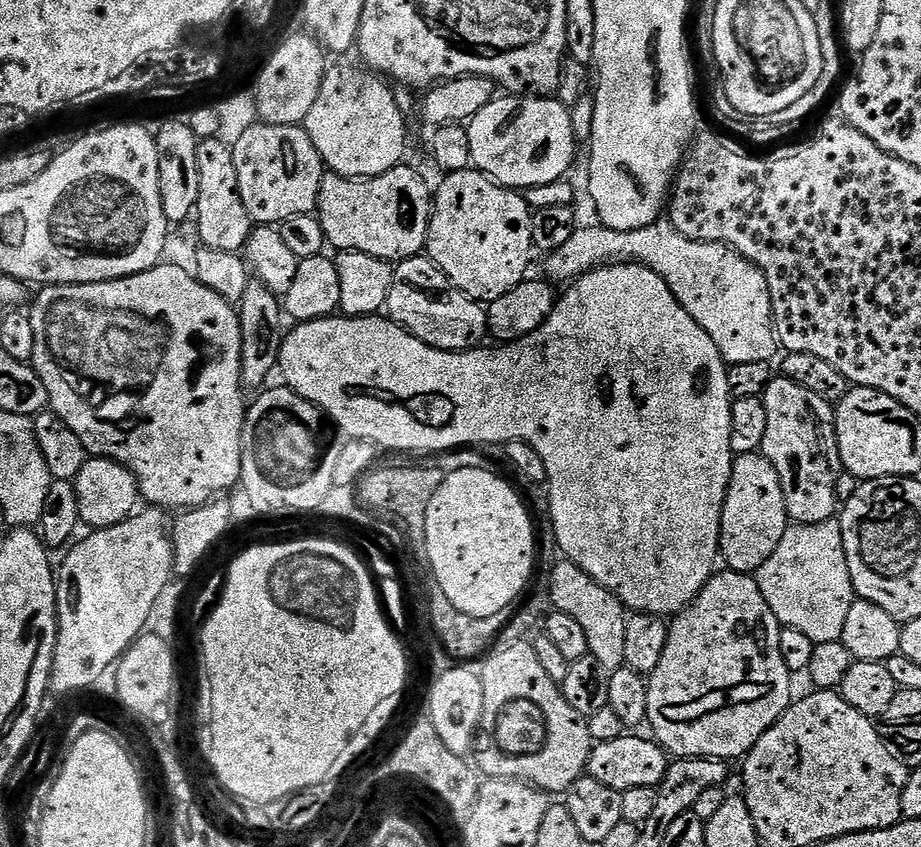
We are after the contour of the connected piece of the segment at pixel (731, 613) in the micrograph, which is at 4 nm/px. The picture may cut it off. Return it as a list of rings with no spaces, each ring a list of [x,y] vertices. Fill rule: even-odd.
[[[731,570],[723,571],[717,571],[708,579],[706,586],[700,591],[698,598],[690,607],[676,613],[668,626],[666,650],[662,650],[662,658],[658,661],[658,666],[652,671],[651,676],[647,677],[647,723],[650,728],[652,724],[653,733],[651,732],[651,735],[665,752],[676,758],[705,756],[711,760],[733,762],[732,760],[737,759],[736,761],[739,761],[748,755],[749,750],[758,742],[758,738],[762,738],[762,734],[766,734],[766,730],[770,730],[770,726],[774,726],[774,722],[778,722],[780,715],[794,700],[794,695],[792,696],[792,680],[794,680],[794,676],[793,673],[789,672],[786,662],[782,662],[782,650],[780,649],[780,629],[782,625],[778,622],[774,610],[770,610],[770,606],[766,606],[766,598],[762,598],[762,590],[758,586],[755,575]]]

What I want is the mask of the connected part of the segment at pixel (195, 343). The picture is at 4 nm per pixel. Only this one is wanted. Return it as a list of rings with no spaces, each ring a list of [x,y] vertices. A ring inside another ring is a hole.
[[[161,262],[150,270],[128,276],[125,280],[107,280],[106,282],[94,282],[93,284],[50,284],[41,287],[37,292],[40,293],[38,293],[37,296],[35,293],[34,299],[30,304],[30,315],[34,322],[34,354],[32,355],[30,363],[32,367],[36,369],[38,378],[42,378],[42,382],[46,386],[51,411],[56,412],[58,418],[62,418],[62,422],[66,422],[66,426],[70,426],[70,430],[74,430],[74,434],[78,434],[78,438],[82,438],[82,446],[86,446],[89,457],[113,460],[122,466],[126,466],[134,474],[136,484],[140,488],[141,497],[143,497],[145,501],[148,500],[147,503],[149,505],[155,506],[161,510],[169,510],[168,508],[180,508],[176,510],[201,508],[203,504],[210,504],[221,494],[224,494],[227,488],[237,487],[237,485],[240,484],[242,454],[244,453],[244,418],[246,415],[246,400],[244,404],[246,389],[242,376],[242,330],[240,329],[240,317],[237,309],[229,304],[226,298],[222,298],[218,294],[214,294],[214,290],[202,286],[202,282],[198,282],[195,275],[193,275],[189,269],[187,272],[186,269],[179,268],[176,264],[167,264],[167,262]]]

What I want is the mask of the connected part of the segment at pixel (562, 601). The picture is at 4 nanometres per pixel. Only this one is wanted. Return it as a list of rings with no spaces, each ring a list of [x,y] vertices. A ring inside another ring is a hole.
[[[563,562],[552,572],[548,580],[546,591],[552,598],[552,607],[557,612],[570,614],[581,624],[582,631],[586,633],[588,655],[598,658],[608,672],[617,672],[624,667],[626,658],[626,626],[628,616],[624,603],[610,590],[606,590],[590,574],[586,574],[577,564]]]

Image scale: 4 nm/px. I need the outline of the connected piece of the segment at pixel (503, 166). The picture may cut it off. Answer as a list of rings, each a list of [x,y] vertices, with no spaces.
[[[502,96],[493,98],[473,120],[467,121],[473,165],[496,183],[513,190],[565,179],[578,148],[569,105],[559,98]]]

